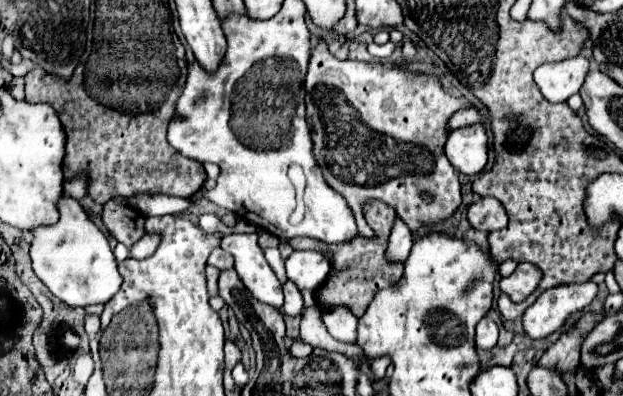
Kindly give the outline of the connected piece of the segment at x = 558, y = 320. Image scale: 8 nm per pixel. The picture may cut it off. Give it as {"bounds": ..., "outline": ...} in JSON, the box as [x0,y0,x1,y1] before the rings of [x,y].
{"bounds":[522,280,598,338],"outline":[[[592,280],[584,284],[562,284],[546,290],[522,316],[526,334],[530,338],[550,336],[560,330],[570,316],[590,306],[596,294],[598,286]]]}

